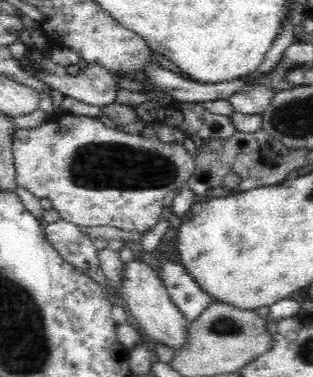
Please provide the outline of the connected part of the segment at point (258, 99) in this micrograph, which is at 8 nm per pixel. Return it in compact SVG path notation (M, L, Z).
M264 83L246 85L230 96L232 108L242 114L262 114L272 102L276 91Z

